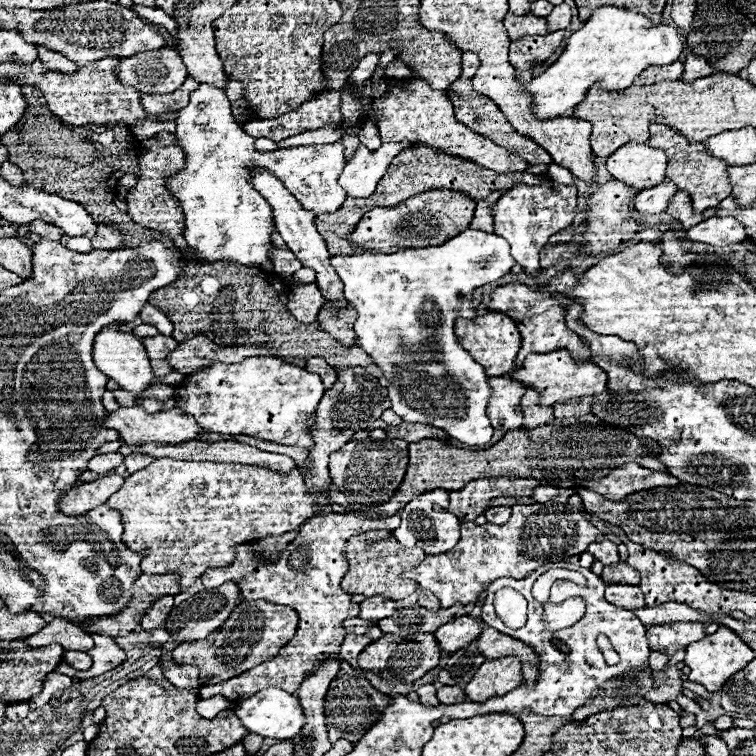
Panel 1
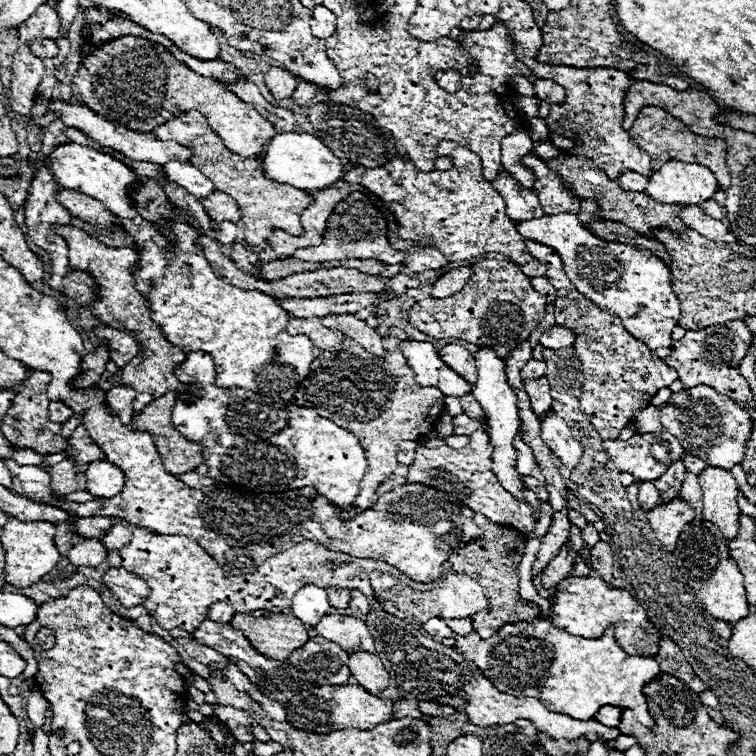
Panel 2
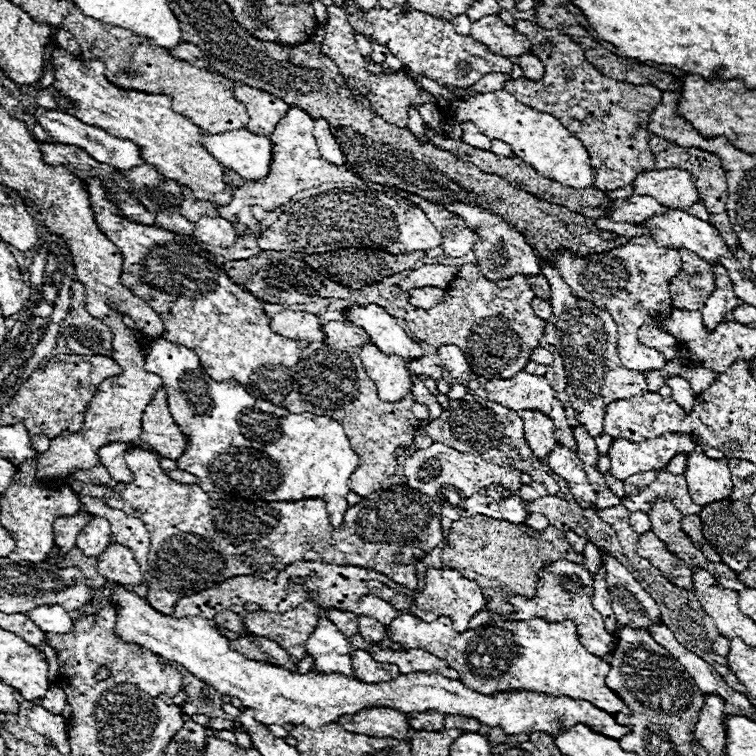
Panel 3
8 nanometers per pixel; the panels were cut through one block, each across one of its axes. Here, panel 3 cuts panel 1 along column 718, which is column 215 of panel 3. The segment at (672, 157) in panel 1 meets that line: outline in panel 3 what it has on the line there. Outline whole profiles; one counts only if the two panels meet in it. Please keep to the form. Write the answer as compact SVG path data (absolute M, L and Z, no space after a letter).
M54 44L50 64L54 66L56 90L76 106L70 110L80 122L88 126L98 126L108 134L124 140L132 140L140 148L140 156L146 164L156 166L164 178L178 180L180 184L192 188L198 198L226 206L232 198L232 188L224 188L224 166L216 162L200 144L200 128L186 116L172 110L172 98L160 94L146 94L138 90L122 90L108 82L104 76L102 58L82 60L82 56L72 56Z

